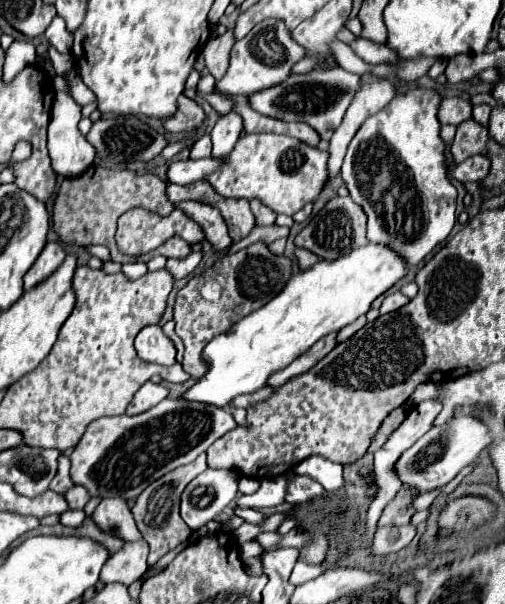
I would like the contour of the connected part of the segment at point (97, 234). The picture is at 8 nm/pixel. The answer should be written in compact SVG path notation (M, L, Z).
M93 165L79 177L71 177L61 183L55 199L55 209L53 209L53 229L61 237L61 241L69 245L81 245L81 247L105 245L111 253L111 261L117 263L133 263L133 261L147 263L151 257L158 255L166 258L185 258L192 252L191 245L187 241L173 237L147 255L139 255L139 257L123 255L115 245L115 229L117 229L117 219L131 207L151 207L151 211L159 215L169 215L173 211L173 203L165 197L165 181L161 181L153 173L137 175L133 171L103 169Z

